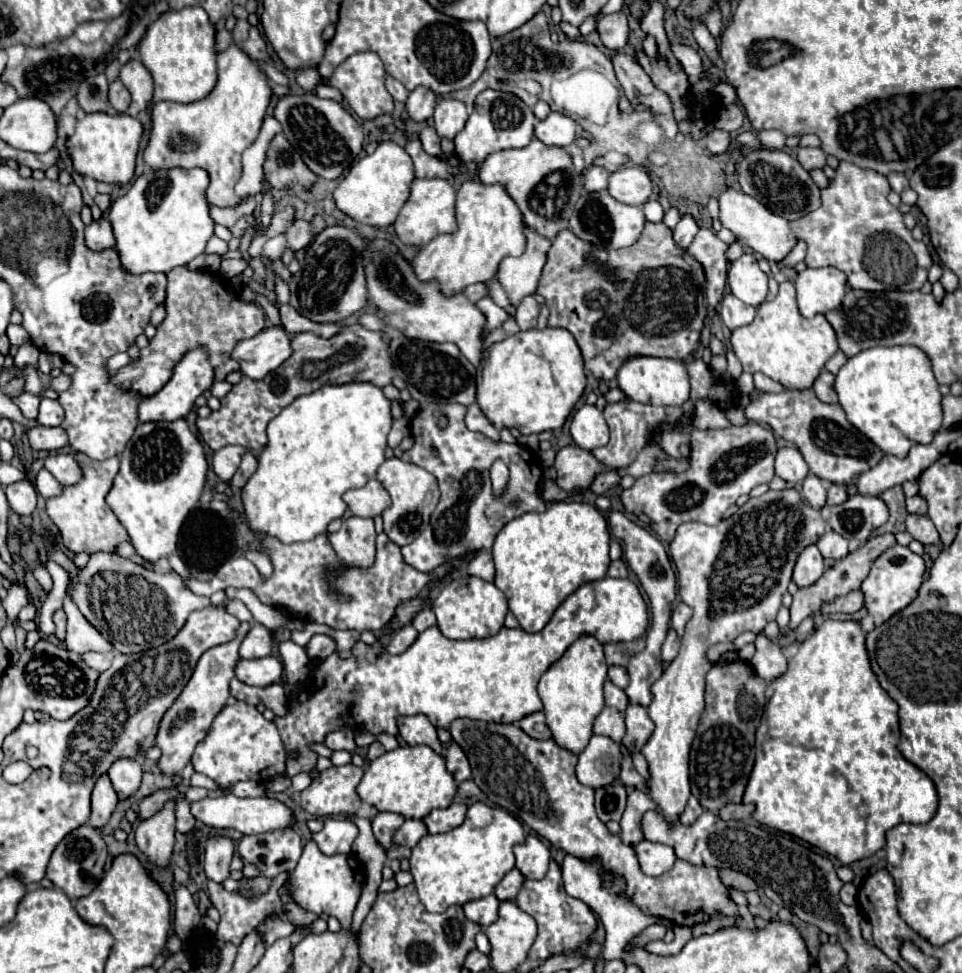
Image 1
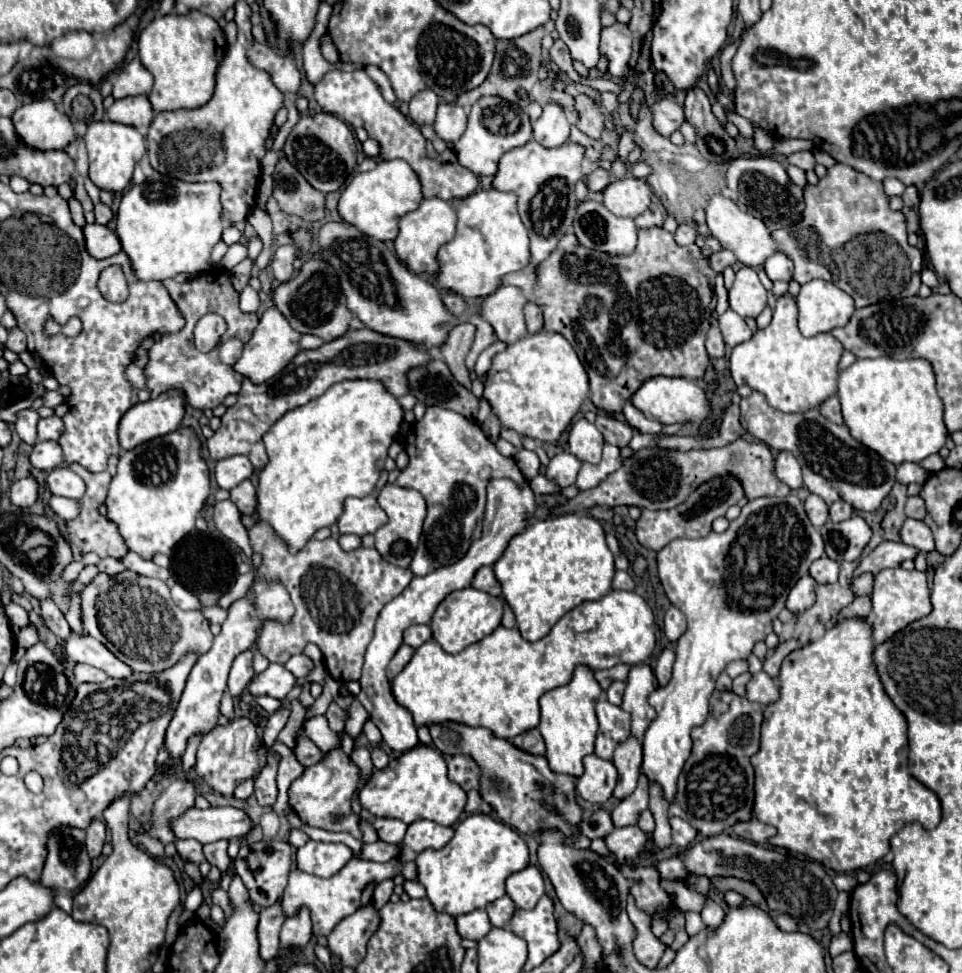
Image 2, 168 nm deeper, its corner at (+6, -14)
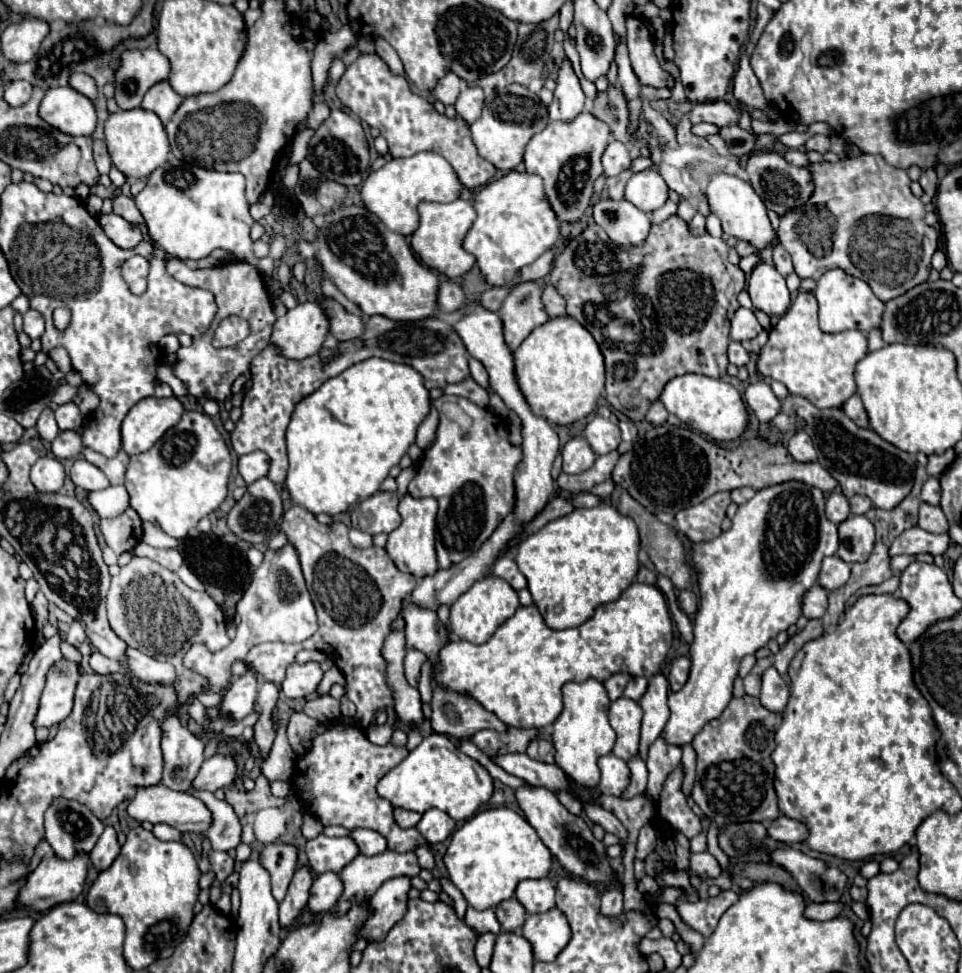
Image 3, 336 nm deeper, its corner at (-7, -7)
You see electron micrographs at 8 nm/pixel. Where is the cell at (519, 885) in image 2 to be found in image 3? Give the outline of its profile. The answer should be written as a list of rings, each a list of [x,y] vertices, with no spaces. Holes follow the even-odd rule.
[[[550,877],[540,879],[524,879],[520,889],[516,889],[516,899],[524,905],[528,913],[542,913],[554,907],[556,887]]]

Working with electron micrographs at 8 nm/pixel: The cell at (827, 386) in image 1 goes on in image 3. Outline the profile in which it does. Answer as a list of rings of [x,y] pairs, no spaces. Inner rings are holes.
[[[854,393],[850,399],[846,399],[846,403],[842,405],[842,411],[844,411],[856,425],[868,427],[868,415],[866,415],[866,411],[864,411],[864,405],[862,405],[858,393]]]

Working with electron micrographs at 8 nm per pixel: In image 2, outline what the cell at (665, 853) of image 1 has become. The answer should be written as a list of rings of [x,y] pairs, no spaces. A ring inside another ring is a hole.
[[[679,856],[657,862],[657,870],[659,870],[661,878],[669,878],[669,880],[687,880],[689,878],[689,870],[685,868],[685,862]]]

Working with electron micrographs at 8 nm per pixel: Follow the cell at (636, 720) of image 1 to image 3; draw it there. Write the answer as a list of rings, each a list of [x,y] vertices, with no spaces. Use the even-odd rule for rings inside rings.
[[[634,755],[628,761],[628,767],[632,771],[632,779],[630,779],[630,785],[626,787],[626,791],[622,793],[624,799],[632,799],[636,795],[642,795],[646,791],[646,785],[648,785],[648,769],[646,769],[646,763],[640,755]]]

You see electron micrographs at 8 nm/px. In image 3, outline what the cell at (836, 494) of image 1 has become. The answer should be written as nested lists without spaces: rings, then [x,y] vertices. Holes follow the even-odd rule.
[[[854,495],[854,497],[850,499],[850,511],[852,511],[854,515],[864,515],[870,507],[872,507],[872,503],[870,503],[870,499],[868,499],[868,497]]]

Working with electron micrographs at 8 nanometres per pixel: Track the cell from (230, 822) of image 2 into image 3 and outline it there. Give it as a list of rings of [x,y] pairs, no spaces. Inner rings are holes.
[[[154,785],[150,789],[138,789],[138,793],[132,797],[128,805],[128,815],[136,821],[150,821],[150,823],[166,823],[170,827],[176,827],[184,833],[200,833],[204,835],[212,825],[212,813],[210,809],[194,795],[190,793],[178,793],[172,789],[166,789],[164,785]]]

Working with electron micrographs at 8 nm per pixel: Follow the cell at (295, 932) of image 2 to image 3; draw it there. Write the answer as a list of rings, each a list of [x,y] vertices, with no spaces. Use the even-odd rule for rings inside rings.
[[[322,873],[314,879],[308,899],[310,913],[328,913],[342,893],[342,881],[336,873]]]

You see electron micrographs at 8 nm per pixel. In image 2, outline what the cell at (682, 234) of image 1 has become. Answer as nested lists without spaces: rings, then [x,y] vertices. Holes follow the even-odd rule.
[[[679,224],[677,232],[675,232],[675,242],[681,244],[681,246],[687,246],[687,244],[693,244],[695,242],[695,236],[697,236],[697,230],[689,224]]]

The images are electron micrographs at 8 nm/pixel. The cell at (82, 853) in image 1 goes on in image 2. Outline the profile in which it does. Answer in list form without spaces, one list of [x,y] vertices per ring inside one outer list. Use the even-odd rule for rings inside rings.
[[[61,826],[47,838],[47,860],[41,884],[57,890],[75,890],[91,876],[91,860],[85,850],[85,830]]]

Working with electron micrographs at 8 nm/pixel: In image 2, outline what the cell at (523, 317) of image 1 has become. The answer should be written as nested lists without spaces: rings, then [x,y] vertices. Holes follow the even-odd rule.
[[[527,302],[525,306],[525,320],[527,320],[527,332],[535,334],[543,330],[543,316],[541,316],[541,306],[535,302]]]

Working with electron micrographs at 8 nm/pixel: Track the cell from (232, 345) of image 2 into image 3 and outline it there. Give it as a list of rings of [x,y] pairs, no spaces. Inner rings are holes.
[[[374,315],[366,321],[364,333],[356,339],[338,343],[336,349],[320,349],[316,355],[306,357],[302,361],[290,361],[278,355],[278,349],[274,345],[268,345],[262,353],[258,353],[252,361],[250,373],[252,373],[252,387],[244,397],[242,403],[242,417],[236,423],[234,431],[230,433],[230,443],[236,455],[244,455],[250,451],[264,451],[270,457],[270,473],[268,477],[278,485],[286,479],[286,425],[290,423],[290,415],[294,411],[294,405],[314,393],[322,383],[326,383],[332,377],[338,377],[348,367],[366,361],[370,357],[394,361],[394,363],[406,363],[414,367],[422,377],[426,389],[440,387],[444,389],[448,383],[458,383],[470,375],[468,371],[468,359],[466,359],[466,347],[460,339],[460,335],[454,331],[452,325],[444,323],[438,317],[422,319],[422,321],[390,321],[382,315]]]

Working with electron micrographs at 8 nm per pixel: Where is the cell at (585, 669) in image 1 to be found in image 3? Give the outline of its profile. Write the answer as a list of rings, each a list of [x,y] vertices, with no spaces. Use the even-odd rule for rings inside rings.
[[[588,679],[584,683],[566,683],[562,687],[564,709],[560,717],[552,725],[552,743],[556,747],[556,765],[562,767],[570,779],[584,787],[596,787],[600,781],[598,757],[612,751],[616,733],[608,723],[608,693],[604,685],[596,679]]]

